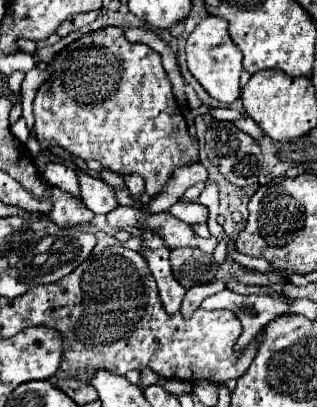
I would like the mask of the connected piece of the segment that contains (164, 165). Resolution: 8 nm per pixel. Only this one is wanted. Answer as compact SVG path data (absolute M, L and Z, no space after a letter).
M109 26L85 34L59 52L51 66L53 76L39 88L33 102L35 126L31 132L39 140L41 150L59 146L81 160L99 160L111 172L139 174L145 180L145 192L149 196L161 192L175 168L199 162L197 142L187 132L183 110L173 96L171 82L161 66L161 56L147 44L129 42L123 28Z

